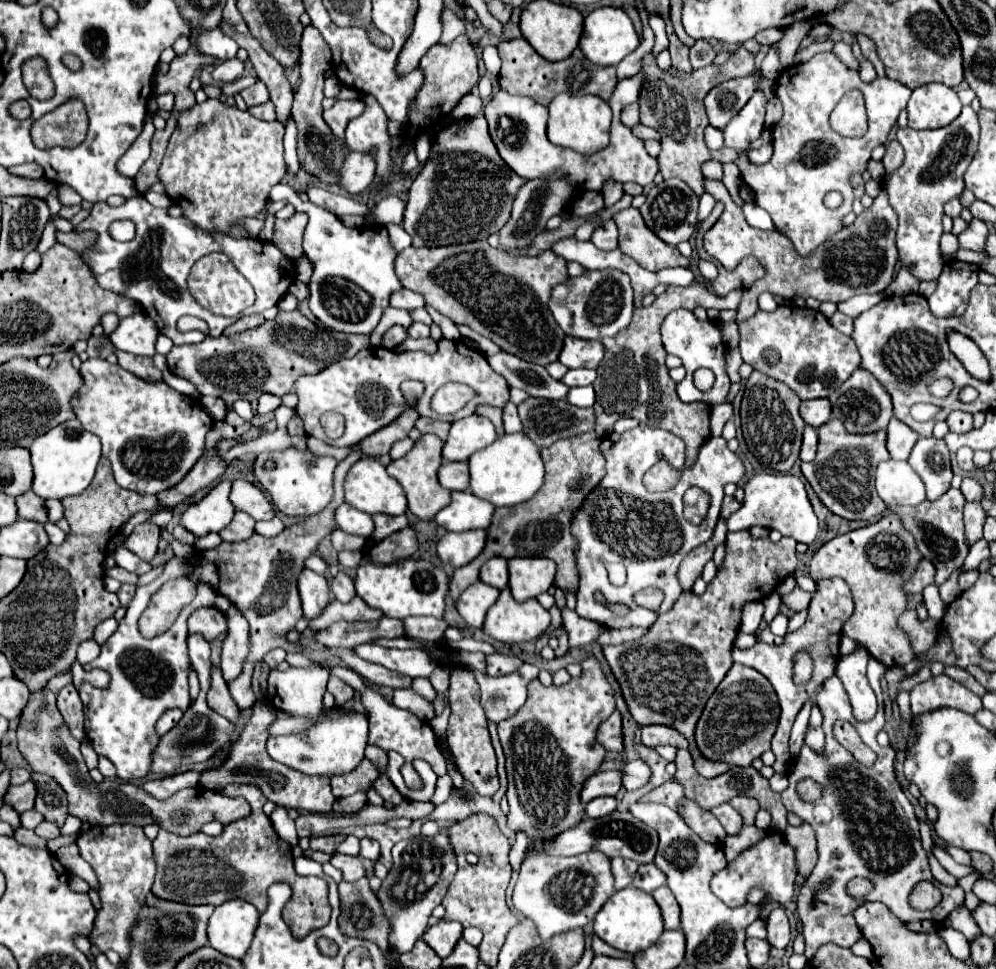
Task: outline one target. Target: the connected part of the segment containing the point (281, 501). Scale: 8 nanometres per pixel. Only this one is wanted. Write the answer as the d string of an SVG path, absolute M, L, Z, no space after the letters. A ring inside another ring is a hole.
M288 448L284 452L272 452L272 454L260 454L254 462L254 476L260 480L260 484L270 492L274 506L288 514L288 516L312 516L316 512L322 512L334 494L332 482L334 482L334 470L338 460L324 456L318 458L310 450L296 450ZM272 460L274 468L268 470L264 464Z

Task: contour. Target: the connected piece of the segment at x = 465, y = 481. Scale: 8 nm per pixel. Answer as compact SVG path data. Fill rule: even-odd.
M444 462L438 470L440 484L448 490L468 490L470 472L466 462Z

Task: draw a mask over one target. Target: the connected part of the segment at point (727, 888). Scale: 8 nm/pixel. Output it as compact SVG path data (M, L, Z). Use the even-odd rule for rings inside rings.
M766 830L766 836L760 842L756 842L750 848L746 848L740 856L736 856L736 860L728 862L728 866L724 870L720 870L712 878L710 888L728 906L744 904L748 892L752 888L756 888L756 886L760 886L762 892L766 896L770 896L772 900L786 902L786 900L792 900L792 896L794 896L796 874L798 872L796 872L796 854L794 854L794 848L786 842L784 834L780 834L776 830Z

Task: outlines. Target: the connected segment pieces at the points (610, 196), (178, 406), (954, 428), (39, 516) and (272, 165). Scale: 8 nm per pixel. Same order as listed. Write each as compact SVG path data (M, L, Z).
M606 182L604 188L602 188L602 194L604 194L604 206L610 208L610 206L614 206L624 196L624 190L616 182Z
M90 358L82 362L80 374L84 376L84 386L72 398L72 408L82 426L100 438L102 454L112 462L112 472L118 486L138 494L158 494L176 486L204 452L206 434L214 424L214 420L204 412L202 404L176 392L162 380L146 382L118 364L106 362L104 358Z
M952 412L948 418L946 418L946 424L950 428L950 432L955 432L962 434L964 432L969 432L973 429L973 415L968 414L968 412Z
M32 490L20 494L16 498L16 506L18 506L18 516L26 518L26 520L34 520L34 522L48 522L48 512L46 512L46 504L44 498L40 498L38 494L34 494Z
M208 98L202 104L194 104L192 108L178 116L178 123L170 142L166 156L160 166L160 182L166 188L166 194L174 204L184 210L184 216L204 230L224 230L234 238L248 238L248 234L240 226L232 226L244 216L254 216L268 200L268 192L272 186L284 180L286 162L282 148L284 126L282 122L266 122L252 118L248 112L242 112L234 106L222 104L220 100Z

